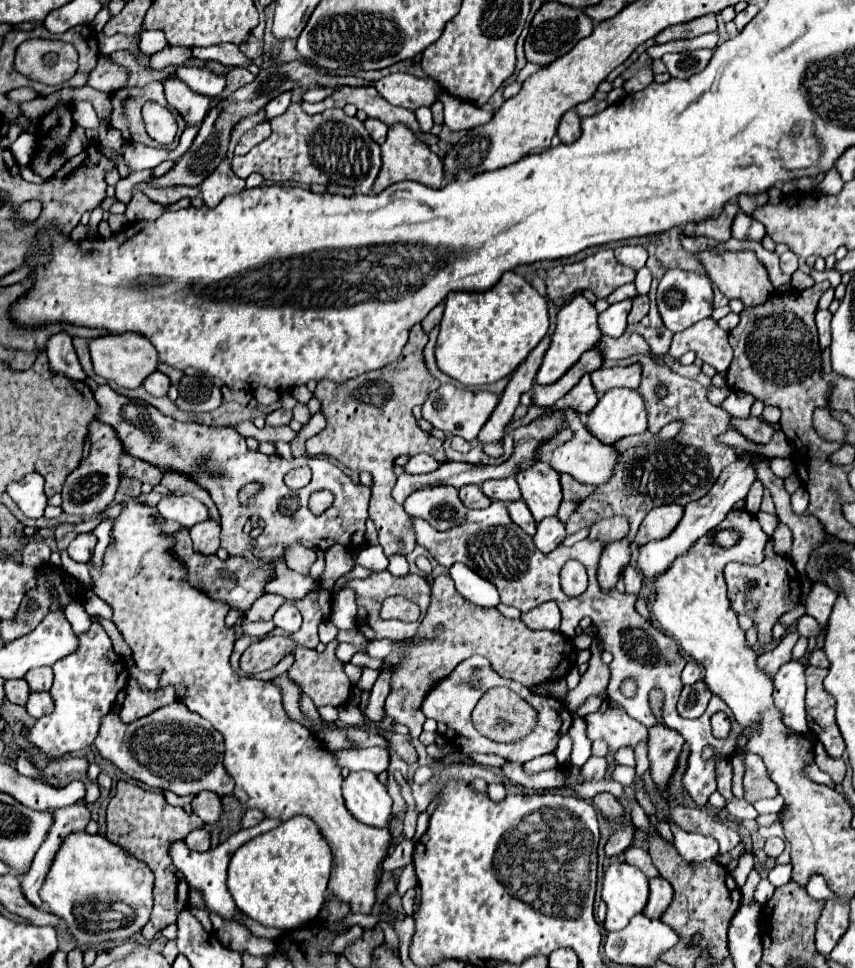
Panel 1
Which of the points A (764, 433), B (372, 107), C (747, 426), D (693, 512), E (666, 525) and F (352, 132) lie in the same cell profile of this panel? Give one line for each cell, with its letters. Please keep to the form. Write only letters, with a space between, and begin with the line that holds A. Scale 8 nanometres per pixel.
A C
B
D
E
F

